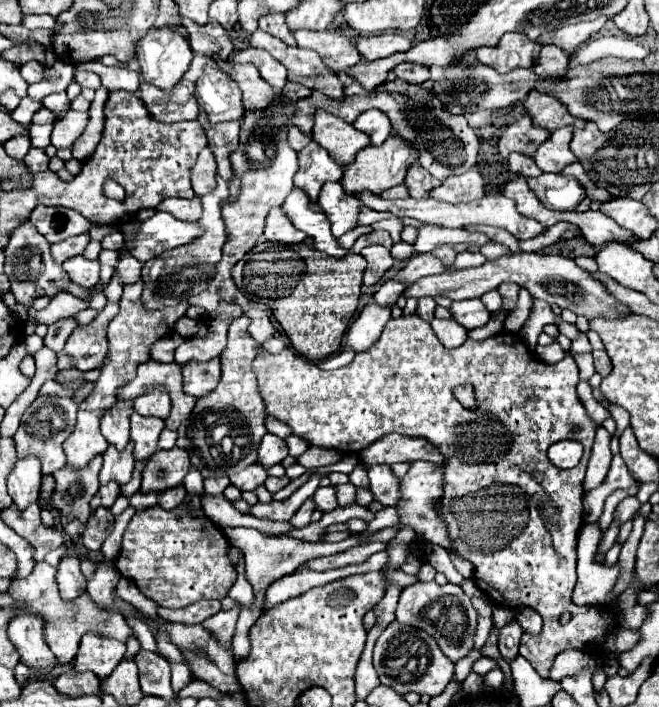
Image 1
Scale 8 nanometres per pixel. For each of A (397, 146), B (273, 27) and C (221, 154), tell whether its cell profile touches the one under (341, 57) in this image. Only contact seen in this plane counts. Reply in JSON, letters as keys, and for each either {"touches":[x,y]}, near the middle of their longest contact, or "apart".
{"A":"apart","B":{"touches":[295,38]},"C":"apart"}

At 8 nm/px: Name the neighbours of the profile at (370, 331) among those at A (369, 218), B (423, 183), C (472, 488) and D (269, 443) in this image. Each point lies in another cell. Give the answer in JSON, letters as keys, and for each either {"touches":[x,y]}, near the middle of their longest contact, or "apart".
{"A":"apart","B":"apart","C":{"touches":[377,338]},"D":"apart"}

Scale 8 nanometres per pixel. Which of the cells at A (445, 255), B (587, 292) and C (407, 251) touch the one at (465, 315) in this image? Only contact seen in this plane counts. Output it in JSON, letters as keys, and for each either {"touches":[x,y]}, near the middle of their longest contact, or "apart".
{"A":"apart","B":{"touches":[466,299]},"C":"apart"}

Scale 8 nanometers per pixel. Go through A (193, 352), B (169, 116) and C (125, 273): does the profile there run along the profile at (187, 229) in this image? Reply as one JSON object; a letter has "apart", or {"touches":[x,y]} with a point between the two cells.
{"A":"apart","B":"apart","C":{"touches":[135,257]}}

